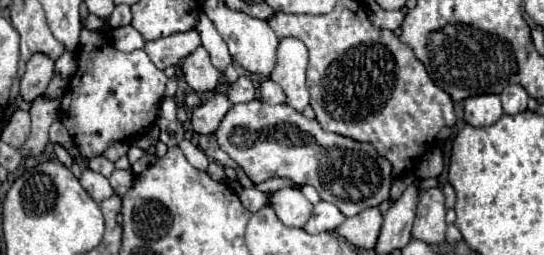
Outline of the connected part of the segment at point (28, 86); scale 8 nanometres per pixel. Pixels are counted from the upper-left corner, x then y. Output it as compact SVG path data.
M35 53L27 62L25 75L21 77L21 97L25 101L33 101L39 93L45 93L53 75L53 59L45 53Z

